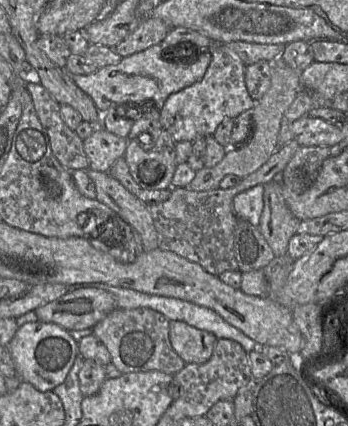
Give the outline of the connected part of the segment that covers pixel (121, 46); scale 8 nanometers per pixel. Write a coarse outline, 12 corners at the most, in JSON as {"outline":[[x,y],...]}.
{"outline":[[149,17],[113,49],[122,58],[161,43],[172,29]]}

